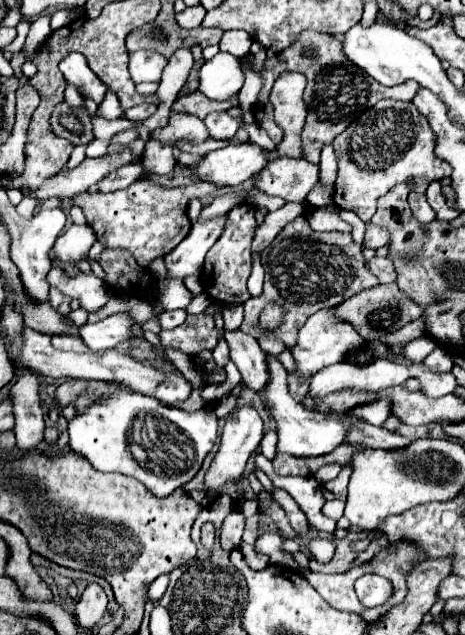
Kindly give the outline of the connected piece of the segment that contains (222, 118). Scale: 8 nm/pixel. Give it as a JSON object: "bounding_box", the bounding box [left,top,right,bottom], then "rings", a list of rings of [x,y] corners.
{"bounding_box":[204,112,256,140],"rings":[[[212,112],[204,118],[208,132],[216,140],[232,140],[242,124],[254,124],[256,118],[252,112],[244,112],[240,118],[230,116],[228,112]]]}

